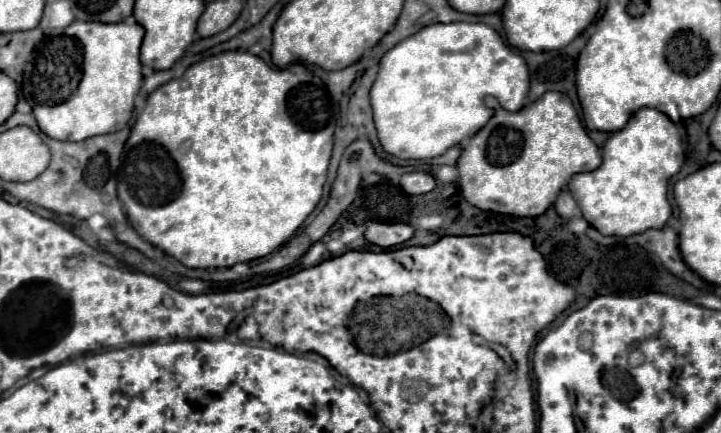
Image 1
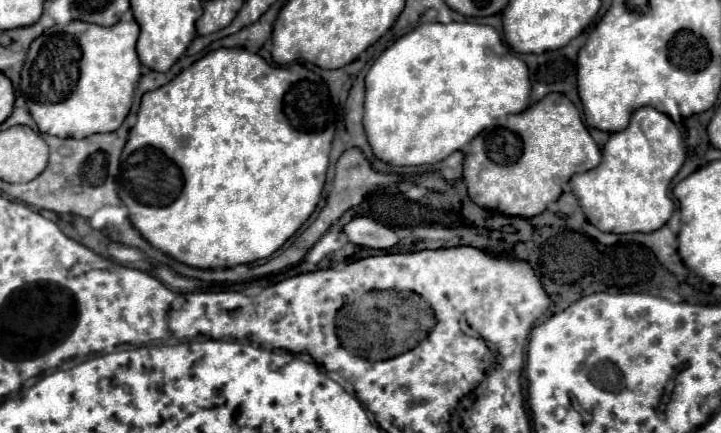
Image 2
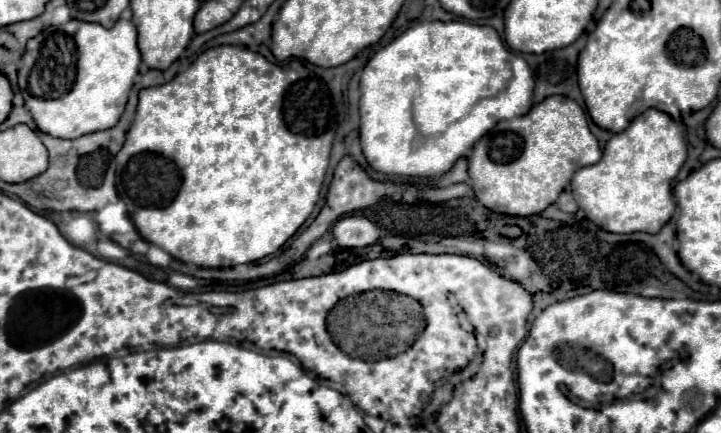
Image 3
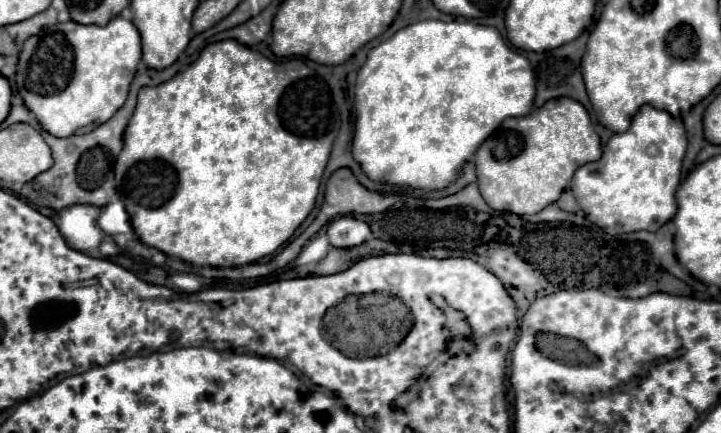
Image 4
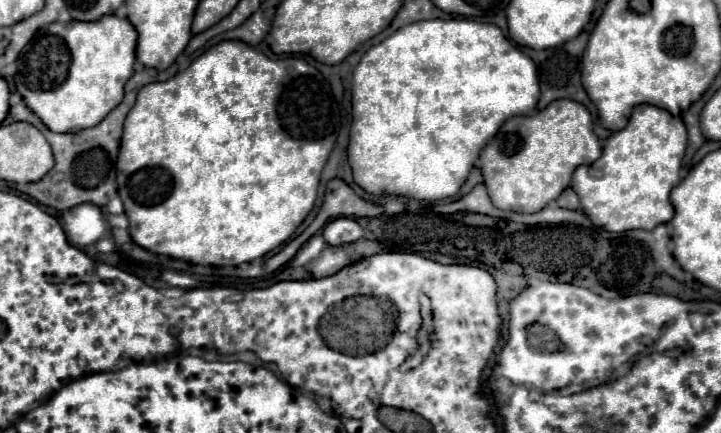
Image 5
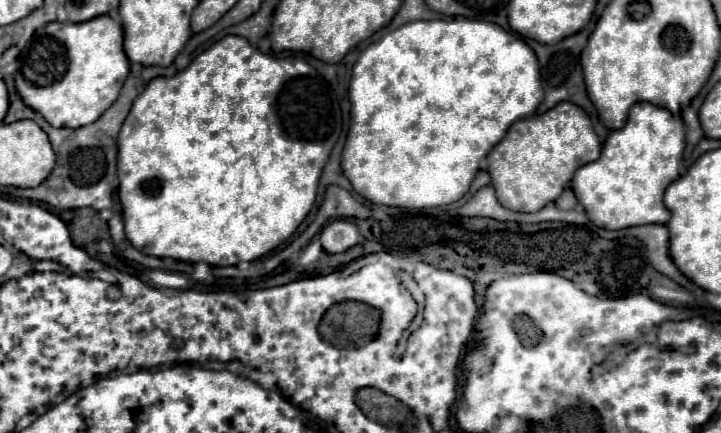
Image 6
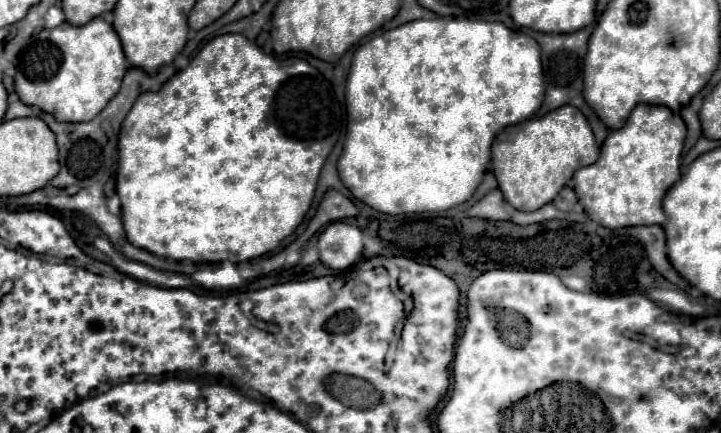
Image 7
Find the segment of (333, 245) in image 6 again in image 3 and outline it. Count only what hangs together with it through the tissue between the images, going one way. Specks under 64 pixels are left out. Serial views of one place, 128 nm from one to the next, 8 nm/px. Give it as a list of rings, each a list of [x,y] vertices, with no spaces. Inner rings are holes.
[[[346,216],[334,224],[332,236],[342,248],[362,248],[374,244],[380,238],[380,232],[364,216]]]

